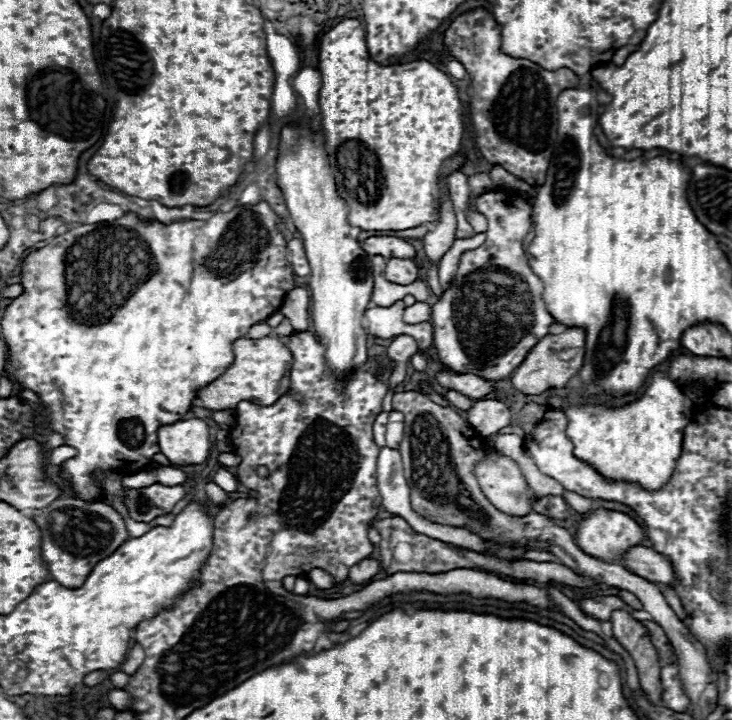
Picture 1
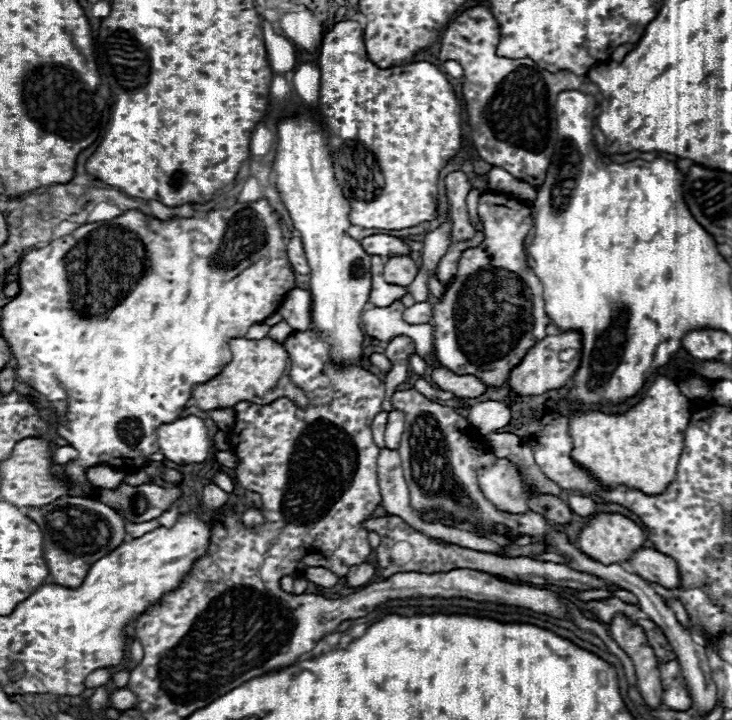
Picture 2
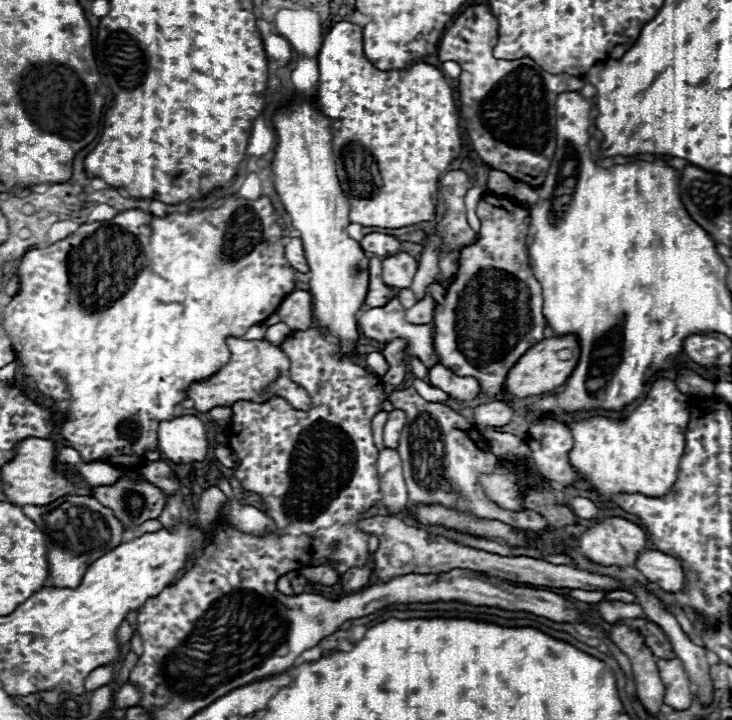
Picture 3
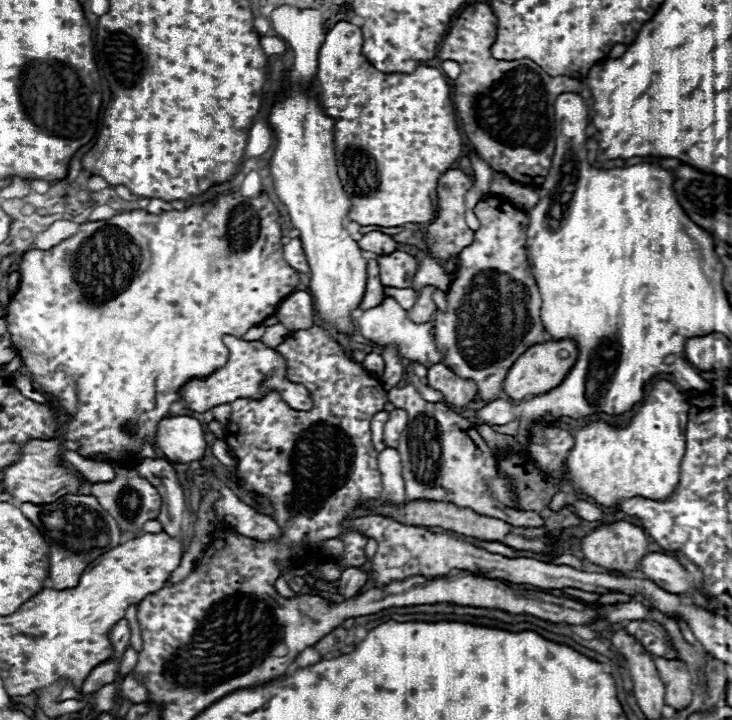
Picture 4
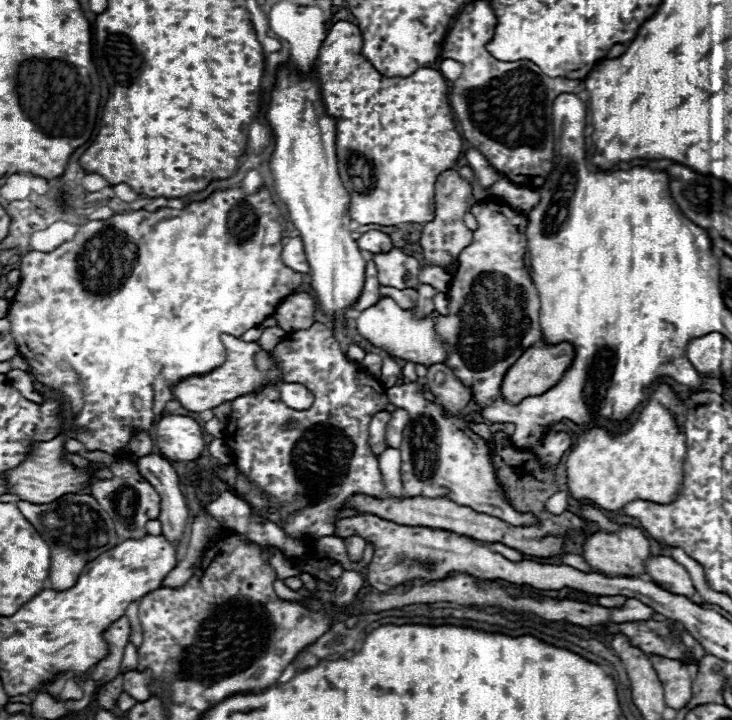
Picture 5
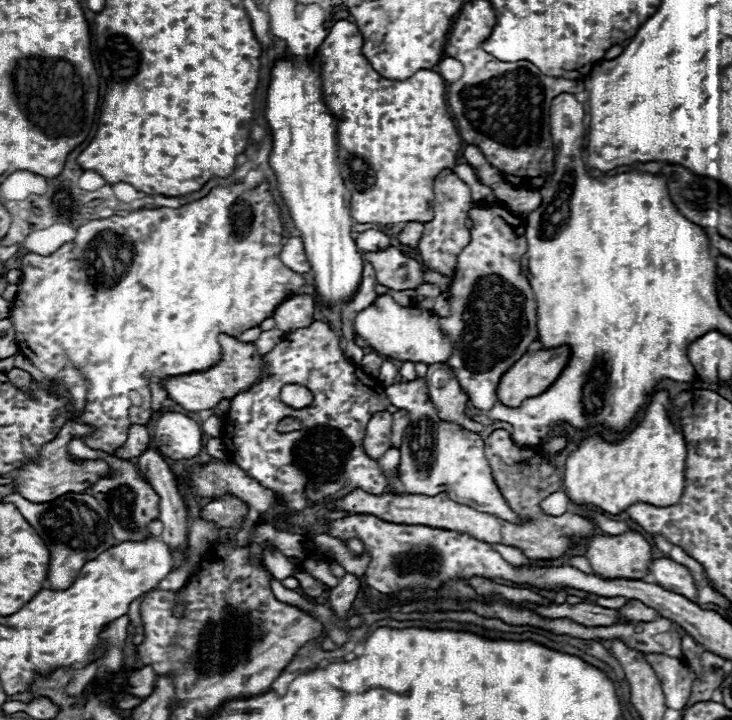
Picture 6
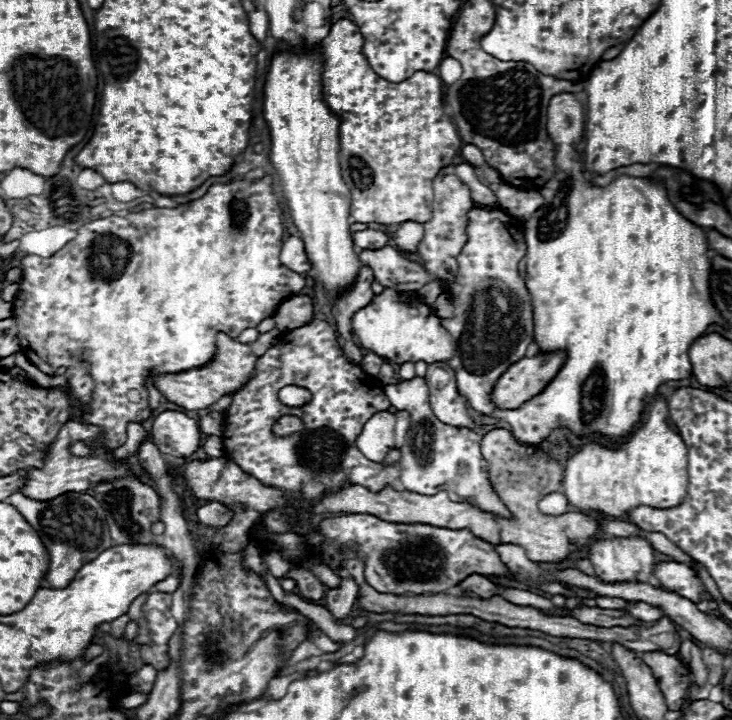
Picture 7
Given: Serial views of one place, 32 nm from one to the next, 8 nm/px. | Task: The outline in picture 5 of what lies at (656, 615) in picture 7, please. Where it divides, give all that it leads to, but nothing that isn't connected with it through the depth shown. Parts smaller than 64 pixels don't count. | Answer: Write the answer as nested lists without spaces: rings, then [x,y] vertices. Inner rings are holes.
[[[630,598],[624,606],[612,608],[612,620],[614,622],[624,622],[624,620],[650,620],[654,616],[654,610],[642,604],[636,598]]]

